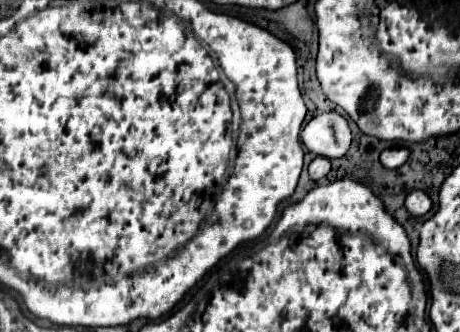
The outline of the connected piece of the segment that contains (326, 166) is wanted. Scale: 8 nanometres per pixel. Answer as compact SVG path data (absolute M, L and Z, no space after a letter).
M317 157L317 159L313 159L311 165L309 165L309 177L311 177L313 181L323 179L329 171L331 171L331 163L329 163L327 157Z

